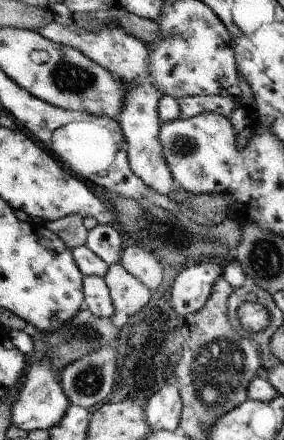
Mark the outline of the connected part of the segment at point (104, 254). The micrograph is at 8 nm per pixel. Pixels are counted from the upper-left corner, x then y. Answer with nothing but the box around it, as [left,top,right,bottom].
[85,224,122,264]

